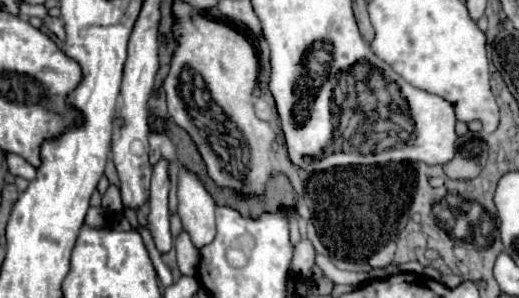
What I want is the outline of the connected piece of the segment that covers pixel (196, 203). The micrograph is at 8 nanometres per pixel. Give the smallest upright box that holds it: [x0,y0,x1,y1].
[179,170,215,248]

